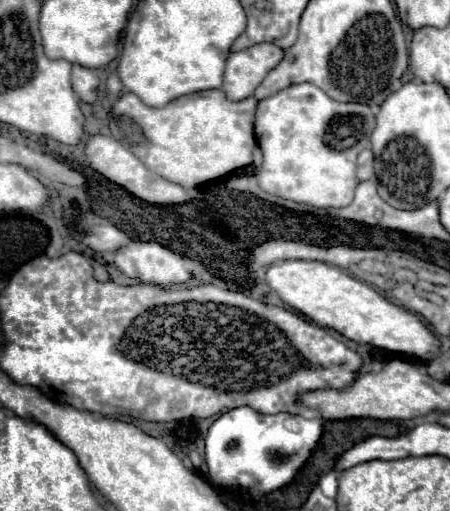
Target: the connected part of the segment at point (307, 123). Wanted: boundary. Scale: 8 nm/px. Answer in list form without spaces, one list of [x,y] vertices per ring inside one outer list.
[[[293,84],[271,98],[265,98],[257,106],[255,136],[263,152],[263,166],[259,170],[259,186],[267,194],[309,204],[319,210],[343,208],[353,202],[355,188],[359,184],[355,176],[357,154],[369,146],[369,136],[375,128],[375,116],[367,104],[361,102],[337,102],[321,92],[313,84]]]

